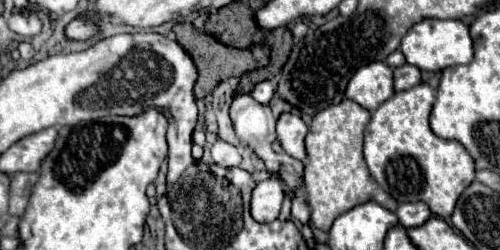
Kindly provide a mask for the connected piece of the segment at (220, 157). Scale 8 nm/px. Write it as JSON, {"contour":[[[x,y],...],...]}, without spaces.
{"contour":[[[217,140],[213,144],[211,156],[213,156],[213,162],[219,164],[219,166],[239,166],[241,164],[239,150],[233,144],[223,142],[223,140]]]}

